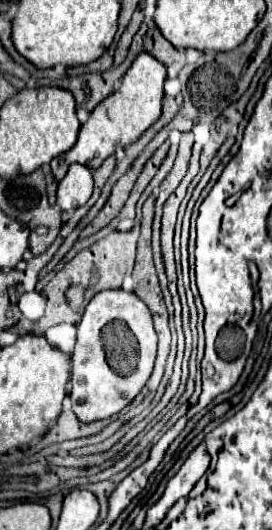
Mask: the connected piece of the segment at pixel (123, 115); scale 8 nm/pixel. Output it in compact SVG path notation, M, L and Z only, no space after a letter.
M138 55L138 59L130 65L126 75L122 77L120 89L116 89L112 95L108 95L90 113L90 119L80 127L78 141L74 143L74 147L50 163L54 179L60 181L72 163L80 163L90 169L98 169L104 159L114 155L118 145L126 147L126 145L138 141L138 137L160 117L162 97L164 97L164 89L162 89L164 81L166 81L166 69L162 67L162 63L158 63L152 55Z

